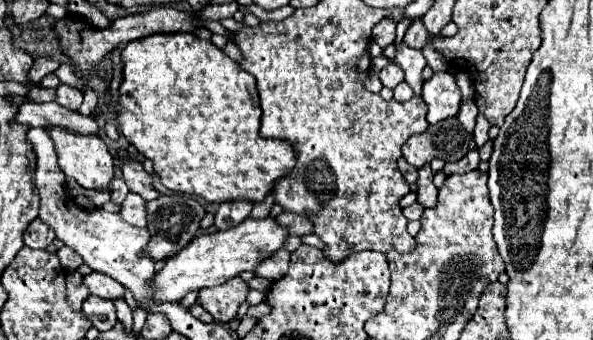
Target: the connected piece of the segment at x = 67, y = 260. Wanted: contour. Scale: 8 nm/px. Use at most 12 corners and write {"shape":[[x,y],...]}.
{"shape":[[61,247],[57,257],[67,271],[83,265],[81,255],[71,247]]}

